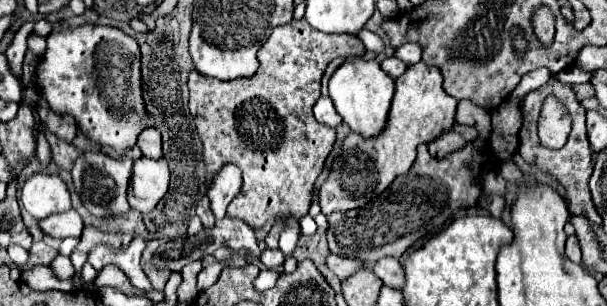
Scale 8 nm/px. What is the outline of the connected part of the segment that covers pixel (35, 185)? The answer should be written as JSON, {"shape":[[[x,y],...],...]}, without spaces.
{"shape":[[[33,174],[27,178],[19,192],[19,202],[37,220],[71,210],[67,184],[59,176],[51,174]]]}

